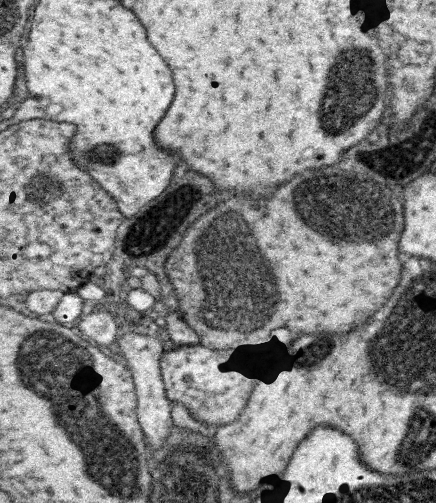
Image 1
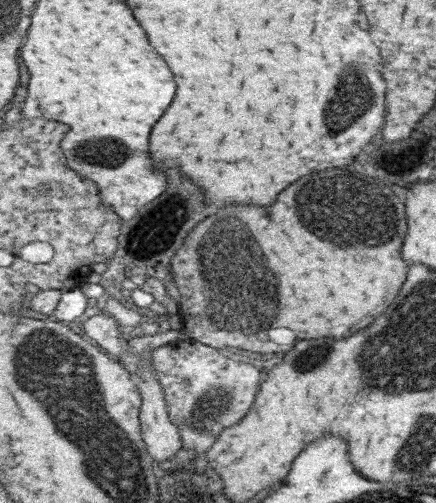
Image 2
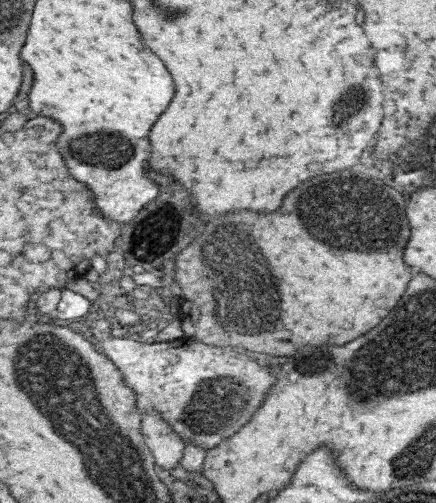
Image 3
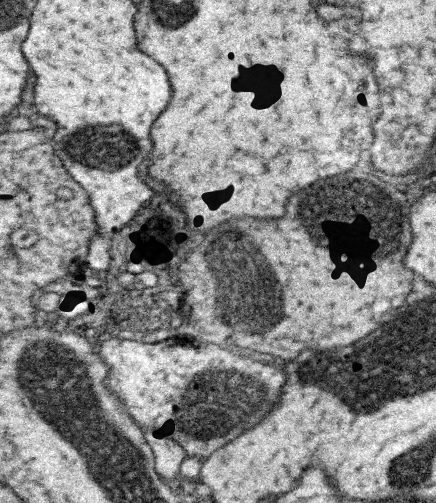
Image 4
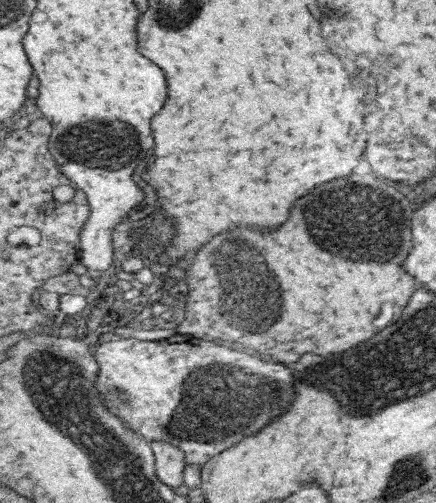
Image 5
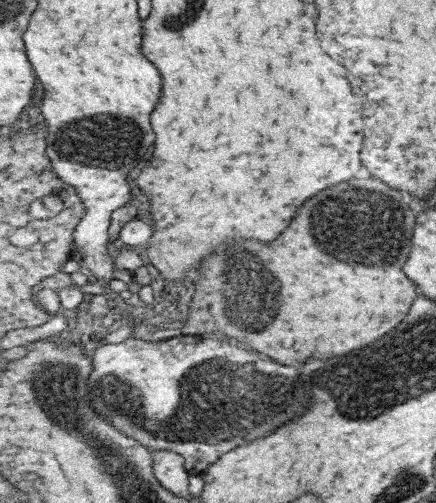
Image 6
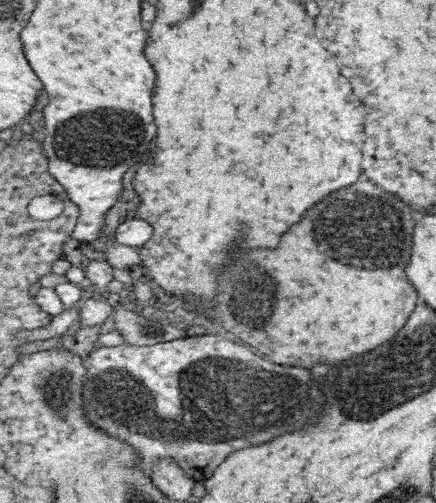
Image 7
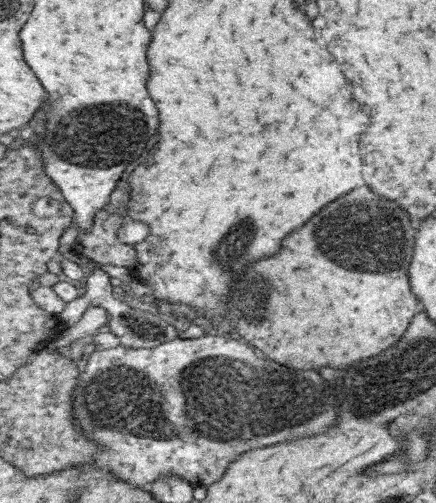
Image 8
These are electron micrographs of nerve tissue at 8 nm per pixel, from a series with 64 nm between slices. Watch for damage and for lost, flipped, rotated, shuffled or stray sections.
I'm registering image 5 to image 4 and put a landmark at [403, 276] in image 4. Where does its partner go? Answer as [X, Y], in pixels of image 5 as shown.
[403, 276]

